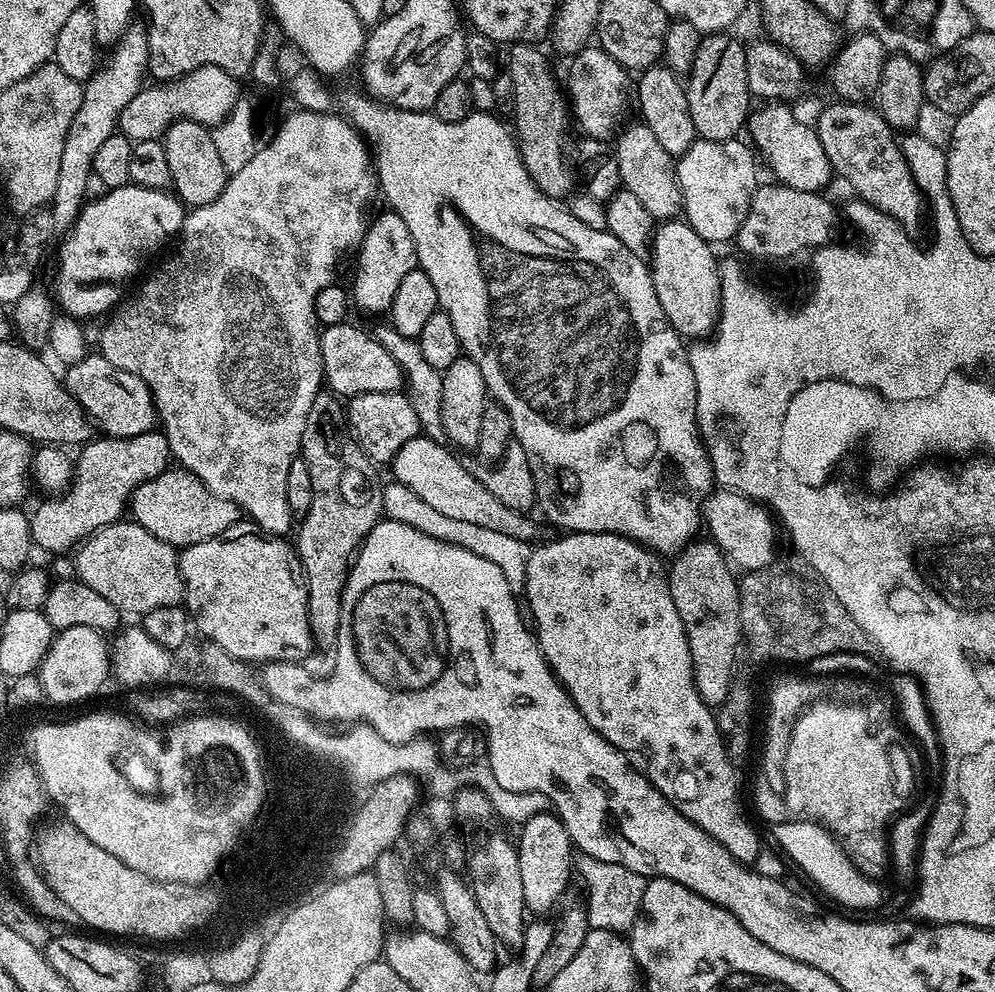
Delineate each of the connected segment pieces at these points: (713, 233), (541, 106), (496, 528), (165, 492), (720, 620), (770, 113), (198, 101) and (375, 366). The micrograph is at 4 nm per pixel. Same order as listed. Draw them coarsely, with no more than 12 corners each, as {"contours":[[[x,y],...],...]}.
{"contours":[[[697,138],[676,160],[683,219],[731,241],[750,210],[758,156]],[[532,42],[507,49],[514,135],[536,188],[573,191],[570,105]],[[415,436],[391,479],[440,516],[532,542],[531,515],[502,506],[451,447]],[[172,466],[133,490],[130,516],[183,550],[237,523],[234,502]],[[718,545],[675,553],[668,585],[698,694],[719,706],[741,642],[739,583]],[[784,102],[746,121],[779,183],[820,192],[834,173],[811,123]],[[204,66],[146,86],[117,120],[136,143],[178,120],[216,127],[242,98],[237,77]],[[324,328],[336,398],[398,392],[404,371],[371,331]]]}

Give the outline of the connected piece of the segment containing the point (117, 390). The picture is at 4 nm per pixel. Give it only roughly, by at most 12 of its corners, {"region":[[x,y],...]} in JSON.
{"region":[[99,354],[62,383],[104,436],[157,427],[152,391]]}

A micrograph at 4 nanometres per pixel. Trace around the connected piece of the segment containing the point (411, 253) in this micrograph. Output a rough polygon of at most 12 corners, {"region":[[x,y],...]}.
{"region":[[391,210],[371,217],[355,256],[351,303],[387,313],[417,267]]}

